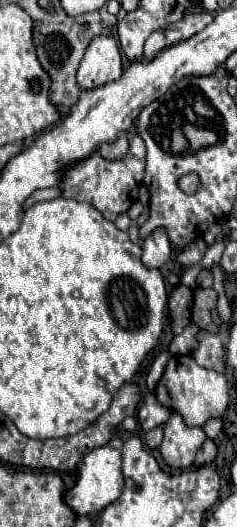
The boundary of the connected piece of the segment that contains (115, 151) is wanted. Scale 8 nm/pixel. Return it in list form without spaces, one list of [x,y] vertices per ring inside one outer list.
[[[119,135],[119,139],[117,139],[115,143],[111,143],[111,145],[105,143],[105,145],[101,147],[99,155],[101,155],[103,159],[107,159],[107,161],[117,161],[117,159],[123,159],[123,157],[127,155],[127,151],[129,151],[129,141],[127,141],[125,135]]]

